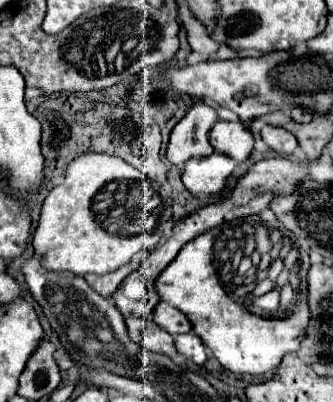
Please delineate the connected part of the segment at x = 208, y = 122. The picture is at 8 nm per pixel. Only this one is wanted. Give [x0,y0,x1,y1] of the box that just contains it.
[167,100,217,164]

